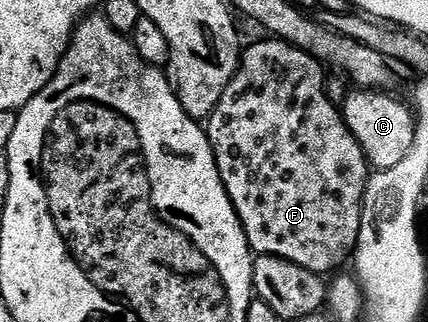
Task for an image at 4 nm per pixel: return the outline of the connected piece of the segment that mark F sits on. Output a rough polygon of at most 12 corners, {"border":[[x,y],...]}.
{"border":[[264,38],[207,131],[257,256],[336,273],[371,175],[320,60]]}

